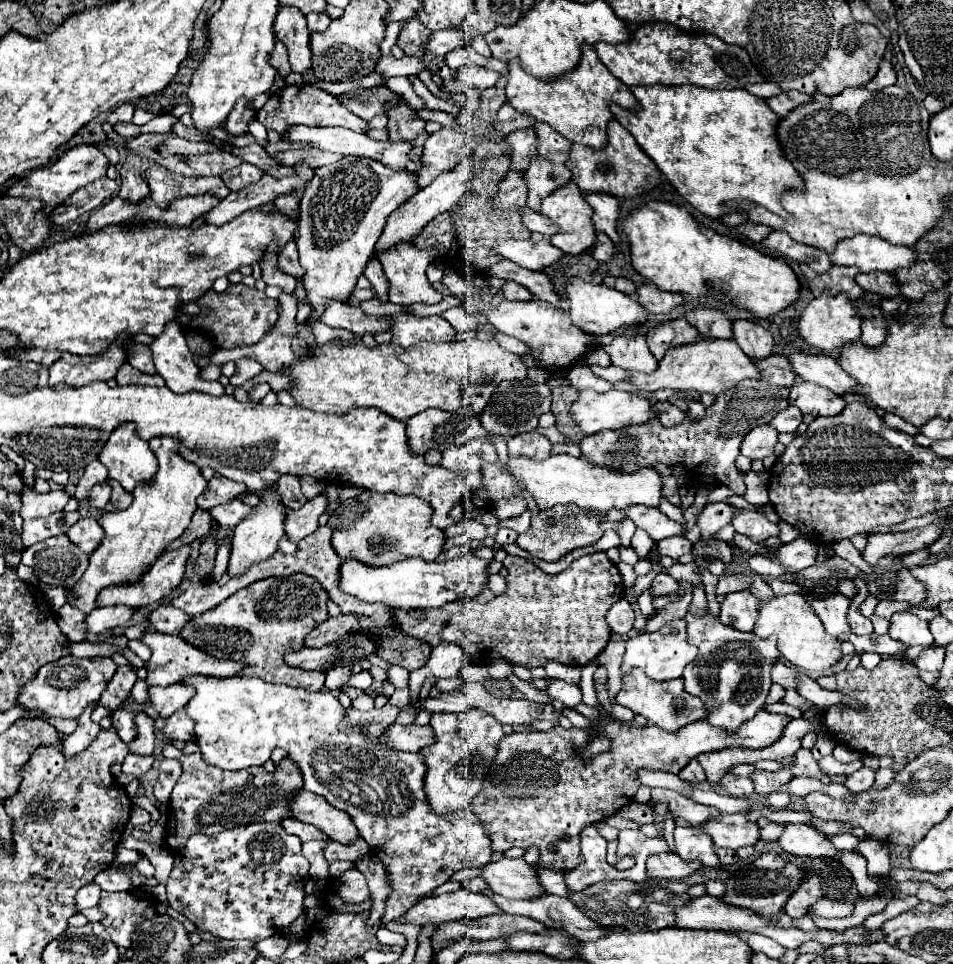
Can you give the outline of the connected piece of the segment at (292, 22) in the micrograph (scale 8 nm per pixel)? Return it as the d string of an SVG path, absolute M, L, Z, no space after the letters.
M279 7L273 31L277 39L281 39L289 49L291 69L295 73L307 71L311 67L311 49L309 49L309 29L305 15L301 15L297 7Z

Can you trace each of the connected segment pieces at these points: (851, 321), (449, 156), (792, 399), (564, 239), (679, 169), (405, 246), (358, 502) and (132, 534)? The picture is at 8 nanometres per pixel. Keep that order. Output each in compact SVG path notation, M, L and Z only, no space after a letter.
M821 293L803 309L803 315L795 321L795 331L801 339L807 339L809 345L823 345L823 351L833 351L861 337L861 315L853 309L853 303L847 295L831 297Z
M455 127L439 129L425 141L425 149L421 157L423 167L419 169L419 181L417 181L419 187L433 183L433 179L439 173L455 167L461 159L463 159L463 131L461 135L457 135Z
M803 381L795 383L789 389L789 405L795 405L803 415L809 413L813 417L821 417L821 415L839 415L845 407L845 401L827 387Z
M575 183L559 187L541 201L541 213L557 225L557 233L549 241L565 253L577 255L595 243L595 229L591 225L593 209L583 199Z
M631 87L639 101L639 109L623 109L611 105L613 117L635 137L639 147L655 161L659 171L677 189L677 193L691 203L697 211L709 217L727 215L727 201L745 199L757 203L777 215L785 217L779 197L787 189L801 187L801 177L785 159L777 137L775 125L779 117L767 107L765 99L751 95L745 89L707 89L707 87Z
M399 243L397 247L389 247L389 251L377 251L375 257L381 261L385 269L385 277L389 281L389 301L399 303L399 305L411 305L417 301L423 303L439 303L443 295L429 283L425 269L431 265L433 259L437 259L439 251L437 249L419 249L413 243Z
M363 491L357 497L345 499L329 519L333 529L333 547L341 559L353 557L367 565L381 567L391 565L405 557L421 557L425 561L435 561L445 543L443 531L431 525L433 509L429 503L413 495L377 495L375 491Z
M157 437L149 441L151 451L159 461L157 475L133 491L133 505L125 511L107 511L99 517L99 525L105 529L101 547L89 557L89 567L81 581L73 587L75 601L69 601L81 611L95 609L95 597L101 589L121 583L137 581L151 563L163 553L167 543L177 539L191 521L197 509L197 497L207 489L207 479L201 467L189 463L179 455L181 443L169 437Z

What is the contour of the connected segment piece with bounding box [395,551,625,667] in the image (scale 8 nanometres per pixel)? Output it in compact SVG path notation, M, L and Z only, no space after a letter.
M605 551L591 553L585 557L579 557L571 563L569 569L557 575L549 575L535 567L533 563L521 559L521 557L507 557L505 567L509 571L507 579L507 589L497 595L489 603L479 603L477 599L463 599L457 603L445 603L445 607L425 611L425 609L411 609L411 611L399 611L395 609L395 617L399 619L399 627L413 635L419 637L421 641L427 641L429 645L439 645L441 641L451 641L457 643L465 649L469 661L479 661L487 663L493 659L505 659L505 661L515 661L525 667L537 667L543 665L545 661L559 661L563 665L573 665L573 667L583 667L591 659L595 659L607 645L611 631L609 625L605 623L605 611L625 595L625 585L621 579L621 573L615 563L611 563L605 555Z

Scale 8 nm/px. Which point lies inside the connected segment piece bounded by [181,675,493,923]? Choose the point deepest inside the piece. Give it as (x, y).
(238, 722)

